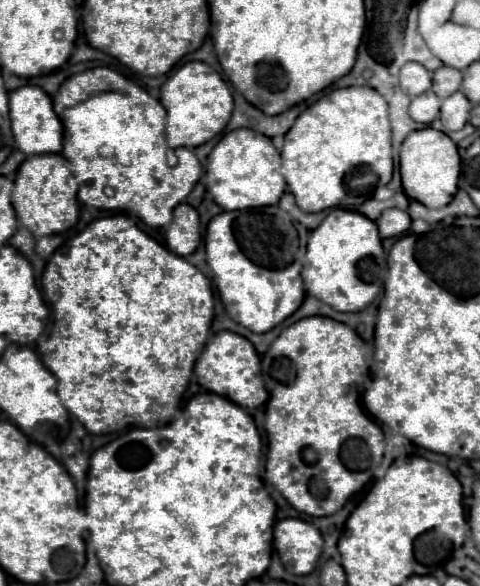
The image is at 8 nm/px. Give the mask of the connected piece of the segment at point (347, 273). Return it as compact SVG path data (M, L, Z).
M333 209L317 229L311 231L301 271L305 291L335 311L355 313L365 309L381 291L387 261L375 221L349 209Z

